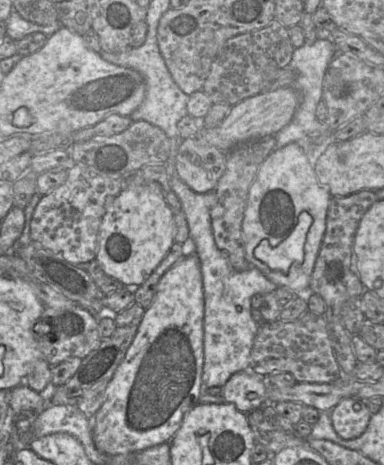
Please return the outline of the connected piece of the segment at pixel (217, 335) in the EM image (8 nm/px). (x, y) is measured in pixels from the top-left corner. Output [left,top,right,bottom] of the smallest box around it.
[169,176,278,388]

